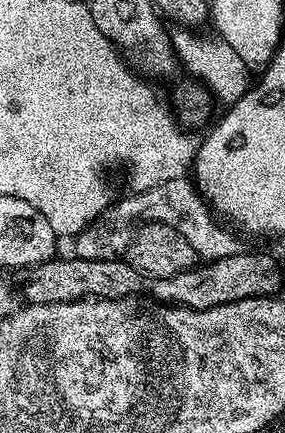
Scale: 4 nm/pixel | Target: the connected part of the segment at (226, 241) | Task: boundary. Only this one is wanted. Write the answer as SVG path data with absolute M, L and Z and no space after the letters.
M187 176L169 178L169 182L161 182L161 186L153 186L144 192L132 191L130 195L124 200L116 199L108 204L107 209L93 223L87 224L85 230L81 230L79 235L74 237L74 255L78 259L114 260L120 254L126 253L133 235L131 224L135 224L134 226L144 224L173 226L173 230L189 238L196 257L207 262L229 258L241 251L238 238L231 233L234 231L220 223L211 205L203 199L203 194L199 191L194 179Z

